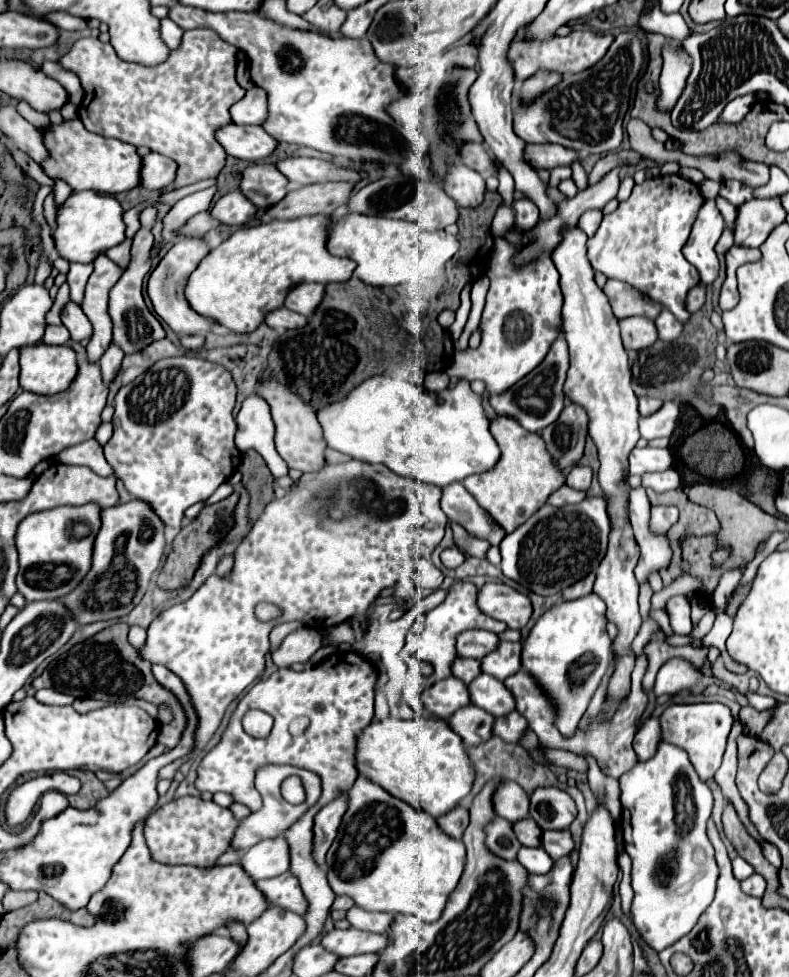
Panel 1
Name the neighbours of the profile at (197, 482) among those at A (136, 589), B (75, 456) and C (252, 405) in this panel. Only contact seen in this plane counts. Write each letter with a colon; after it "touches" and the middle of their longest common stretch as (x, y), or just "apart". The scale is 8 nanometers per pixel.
A: touches (152, 510)
B: touches (107, 460)
C: touches (234, 436)

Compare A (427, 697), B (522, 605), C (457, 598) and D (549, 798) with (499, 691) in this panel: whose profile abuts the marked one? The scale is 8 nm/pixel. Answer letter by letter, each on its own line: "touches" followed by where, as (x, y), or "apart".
A: touches (469, 694)
B: apart
C: apart
D: apart

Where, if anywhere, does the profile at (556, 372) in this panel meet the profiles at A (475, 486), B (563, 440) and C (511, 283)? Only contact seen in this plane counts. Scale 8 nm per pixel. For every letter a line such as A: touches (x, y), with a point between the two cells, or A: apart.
A: touches (519, 423)
B: touches (553, 422)
C: touches (530, 371)

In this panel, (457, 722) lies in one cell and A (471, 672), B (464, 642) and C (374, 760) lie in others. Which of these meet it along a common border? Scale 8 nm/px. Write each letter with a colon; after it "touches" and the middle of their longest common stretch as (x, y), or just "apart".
A: apart
B: apart
C: touches (456, 733)

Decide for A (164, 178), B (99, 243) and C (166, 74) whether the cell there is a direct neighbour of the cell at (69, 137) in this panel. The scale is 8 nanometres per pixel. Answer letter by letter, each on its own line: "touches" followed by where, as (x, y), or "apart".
A: touches (140, 171)
B: touches (94, 192)
C: touches (104, 135)

